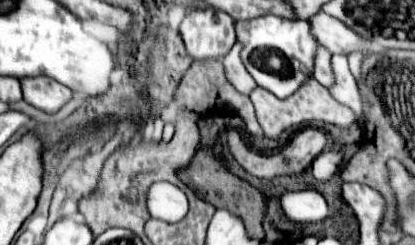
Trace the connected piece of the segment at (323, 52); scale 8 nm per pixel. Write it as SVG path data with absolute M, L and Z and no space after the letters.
M320 49L316 55L316 67L314 67L314 79L320 81L324 87L332 87L334 85L334 71L332 71L332 63L330 63L330 51L328 49Z

